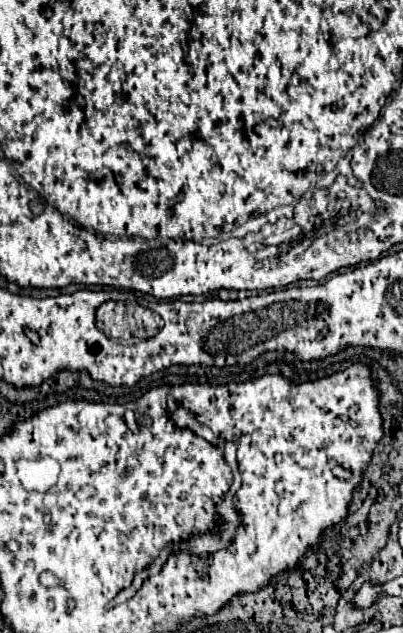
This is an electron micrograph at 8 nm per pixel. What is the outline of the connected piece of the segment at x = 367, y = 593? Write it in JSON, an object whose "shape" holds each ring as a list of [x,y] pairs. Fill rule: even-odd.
{"shape":[[[362,586],[354,596],[352,596],[352,604],[356,606],[356,608],[370,608],[370,606],[374,606],[376,602],[378,602],[378,598],[380,598],[380,594],[382,594],[382,590],[380,590],[382,586]]]}

